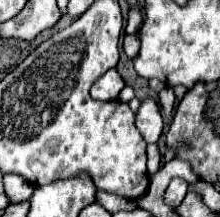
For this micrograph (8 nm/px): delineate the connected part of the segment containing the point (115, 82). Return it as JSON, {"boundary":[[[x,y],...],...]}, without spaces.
{"boundary":[[[109,69],[93,87],[91,87],[91,97],[97,101],[115,101],[119,91],[125,87],[121,75],[117,69]]]}

